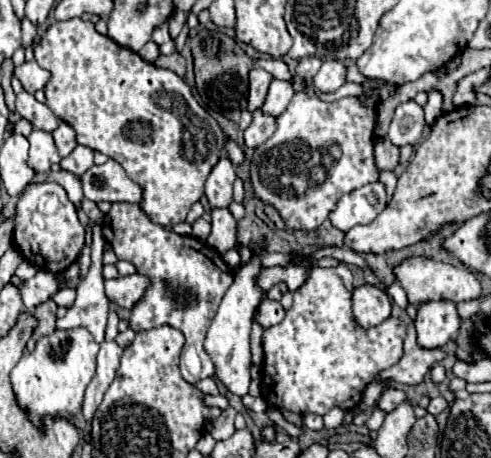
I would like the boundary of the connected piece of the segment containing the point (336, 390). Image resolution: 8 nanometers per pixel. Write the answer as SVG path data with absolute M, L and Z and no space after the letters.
M347 264L335 268L313 266L305 284L293 294L293 306L281 324L263 332L263 378L267 382L265 400L275 408L305 414L327 414L339 406L357 408L365 386L373 376L403 356L407 326L399 318L389 318L377 328L361 328L351 310L353 274Z

